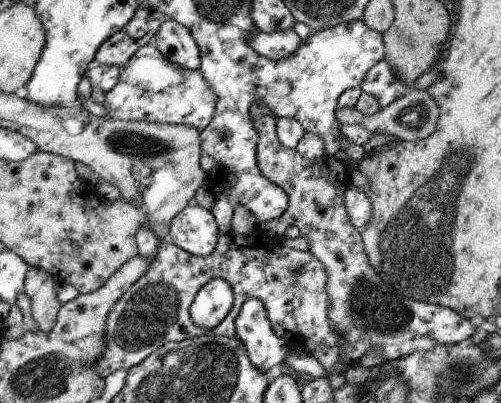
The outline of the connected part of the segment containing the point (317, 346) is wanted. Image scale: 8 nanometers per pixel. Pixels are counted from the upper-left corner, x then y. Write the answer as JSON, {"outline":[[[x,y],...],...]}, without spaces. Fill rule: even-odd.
{"outline":[[[260,226],[248,236],[238,235],[234,231],[219,234],[216,249],[207,256],[189,254],[170,240],[160,241],[158,252],[152,259],[147,273],[115,303],[109,313],[105,339],[107,346],[104,355],[99,362],[95,363],[95,370],[103,378],[118,369],[130,370],[131,367],[138,366],[152,352],[168,342],[176,343],[190,338],[200,339],[209,336],[236,338],[235,319],[239,315],[240,308],[250,298],[256,298],[264,304],[273,332],[285,341],[289,350],[297,349],[297,351],[313,355],[328,375],[336,372],[344,373],[347,367],[343,363],[343,343],[347,342],[347,336],[343,335],[343,332],[328,315],[330,302],[327,294],[327,281],[327,268],[312,252],[301,252],[288,247],[284,243],[284,237],[270,235]],[[214,278],[226,280],[230,284],[231,290],[236,293],[236,297],[233,299],[226,321],[208,329],[194,323],[189,309],[198,291]]]}

